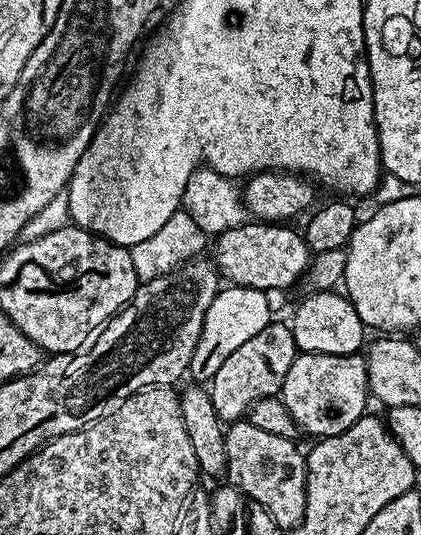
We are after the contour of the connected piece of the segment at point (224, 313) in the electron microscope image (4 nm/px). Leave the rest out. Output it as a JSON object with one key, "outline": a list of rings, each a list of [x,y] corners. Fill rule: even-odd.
{"outline":[[[246,289],[219,290],[218,296],[208,305],[208,313],[204,313],[204,325],[200,329],[200,341],[196,341],[196,349],[192,353],[192,361],[188,372],[195,384],[206,385],[216,377],[220,365],[228,361],[231,353],[236,353],[244,341],[250,340],[260,329],[264,329],[272,321],[269,298],[252,297]]]}

